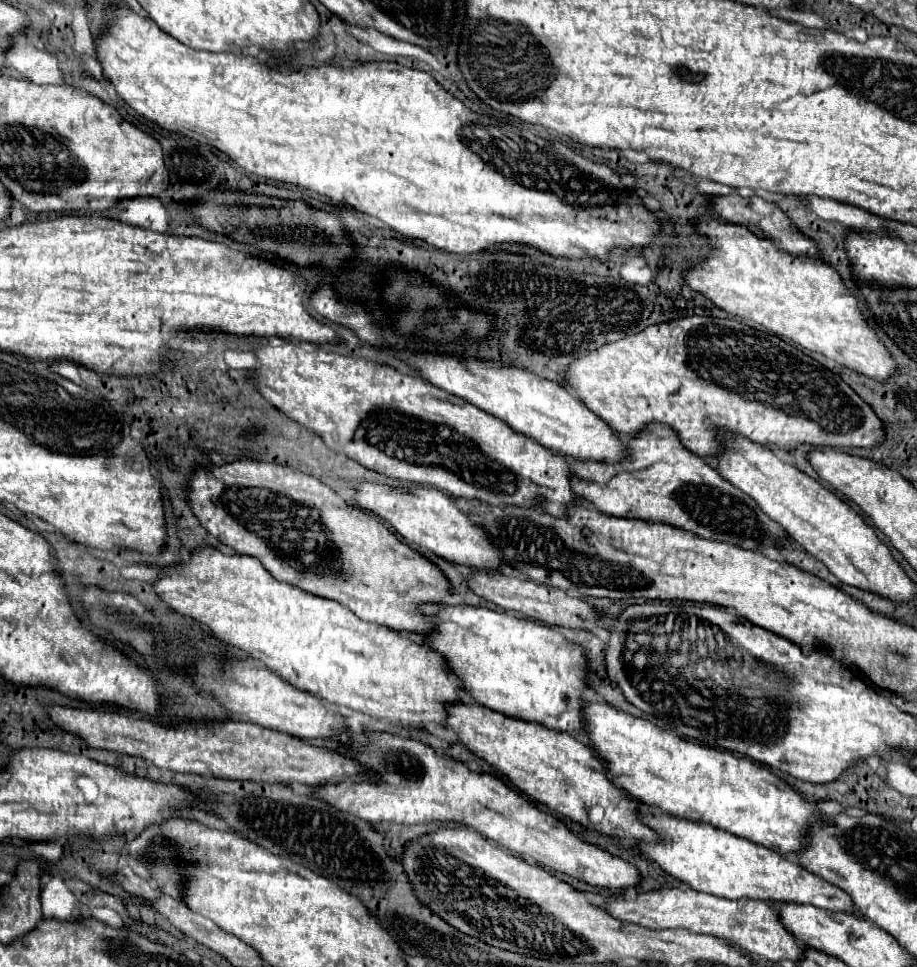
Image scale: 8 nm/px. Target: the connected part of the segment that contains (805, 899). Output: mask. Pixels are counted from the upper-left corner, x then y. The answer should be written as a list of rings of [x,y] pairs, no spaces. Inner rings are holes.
[[[642,815],[644,823],[660,835],[660,843],[642,845],[640,853],[656,861],[666,873],[684,881],[690,889],[712,893],[724,899],[760,899],[776,903],[798,903],[814,905],[828,911],[846,911],[854,913],[856,907],[846,895],[846,891],[826,883],[818,875],[806,871],[794,859],[782,857],[762,845],[750,843],[742,837],[730,835],[728,831],[714,829],[706,823],[684,821],[670,815]]]

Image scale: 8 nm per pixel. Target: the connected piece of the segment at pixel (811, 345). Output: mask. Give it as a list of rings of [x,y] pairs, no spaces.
[[[704,219],[696,229],[700,235],[708,235],[708,239],[716,243],[716,249],[704,263],[684,273],[684,277],[692,289],[712,299],[716,307],[724,309],[730,315],[756,321],[764,325],[770,333],[782,339],[790,339],[814,353],[826,355],[828,359],[834,359],[840,365],[856,373],[862,373],[870,379],[876,379],[880,383],[898,373],[898,363],[894,361],[892,353],[880,341],[876,329],[868,325],[868,317],[864,315],[864,311],[858,309],[856,297],[846,289],[842,277],[834,267],[820,261],[812,261],[808,257],[792,257],[784,251],[778,251],[776,247],[772,247],[768,239],[760,239],[740,225]]]

